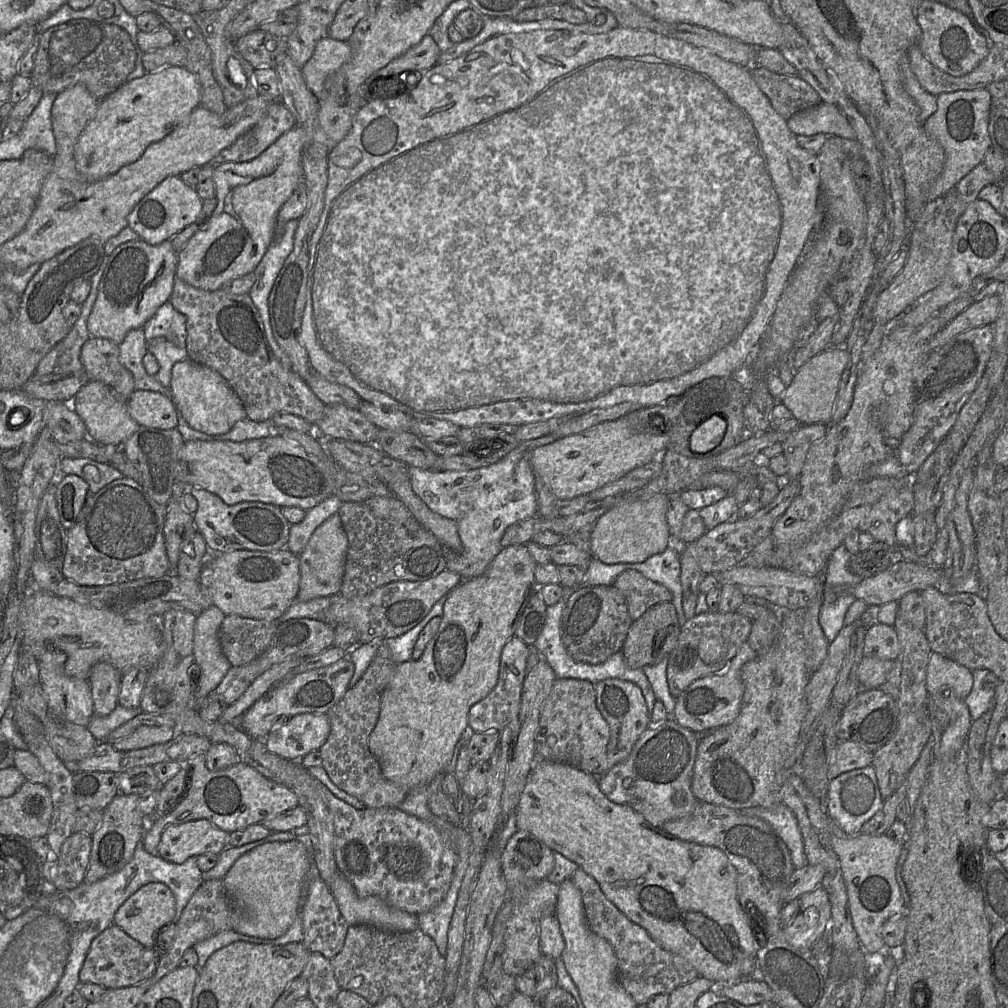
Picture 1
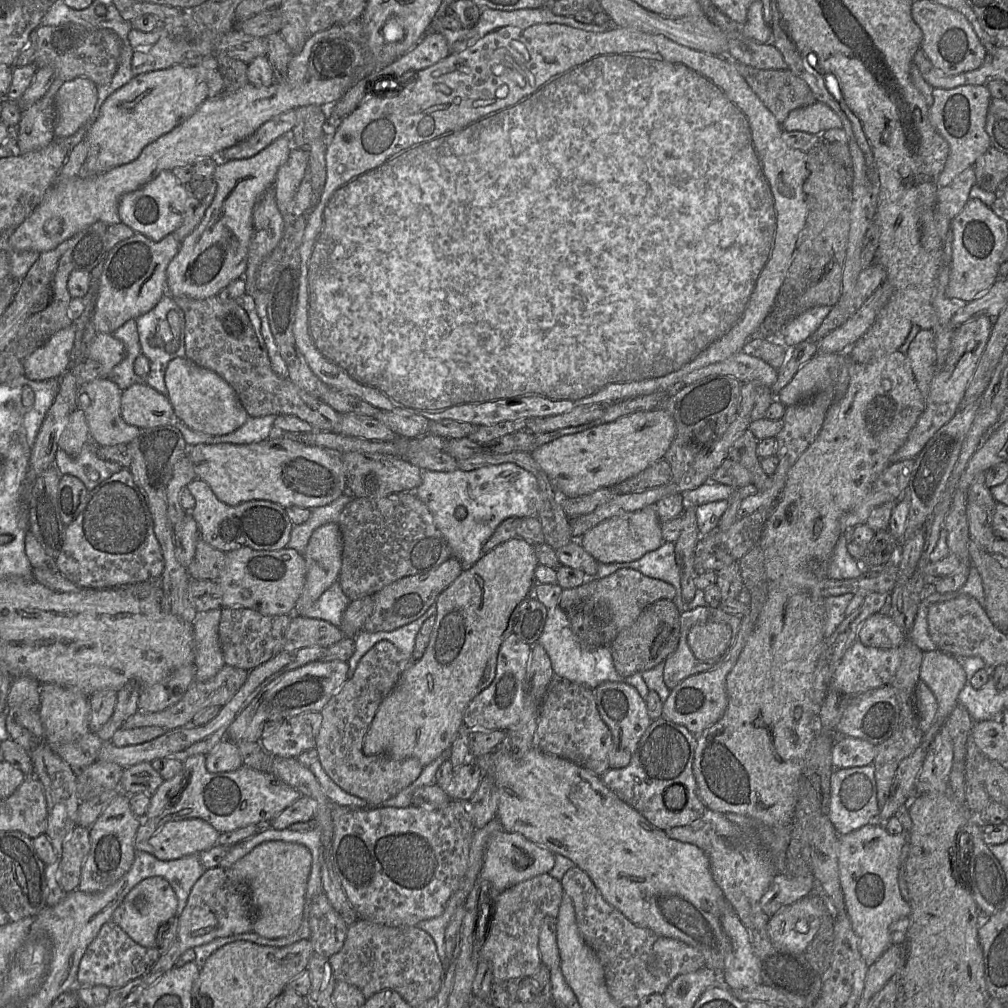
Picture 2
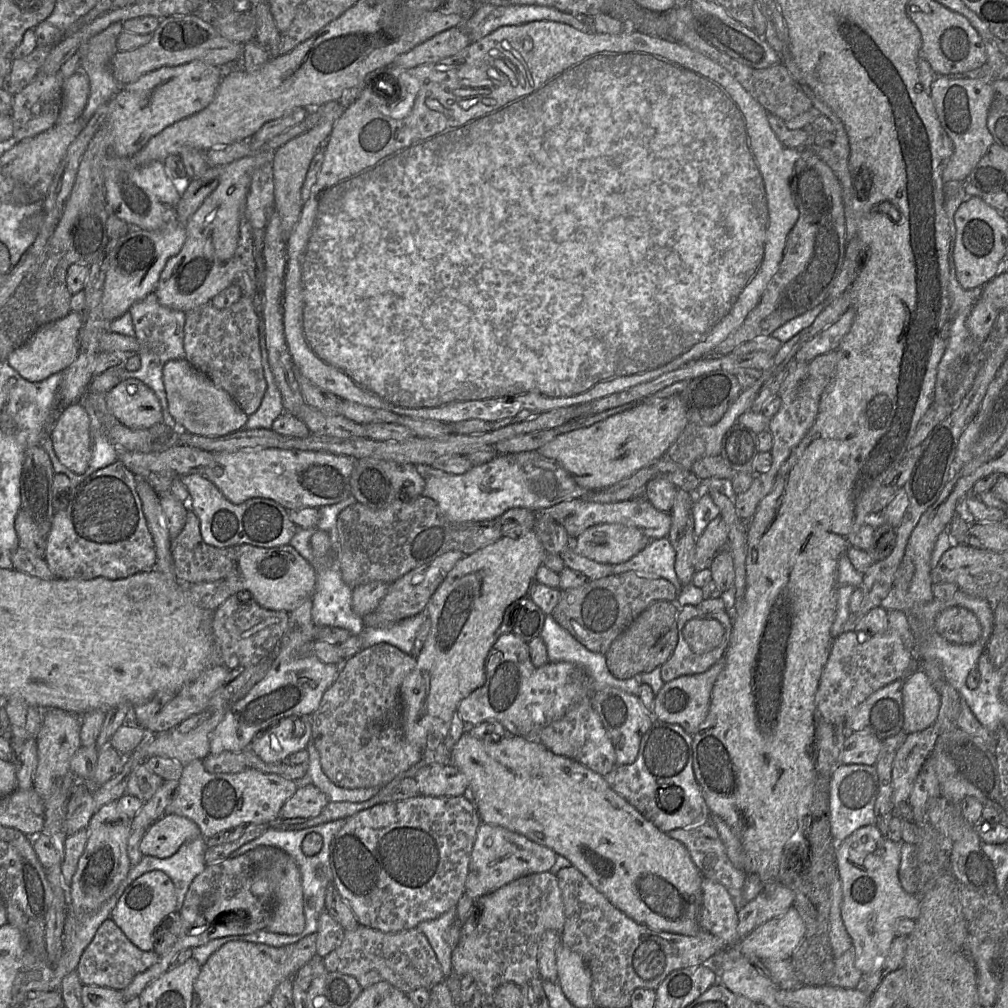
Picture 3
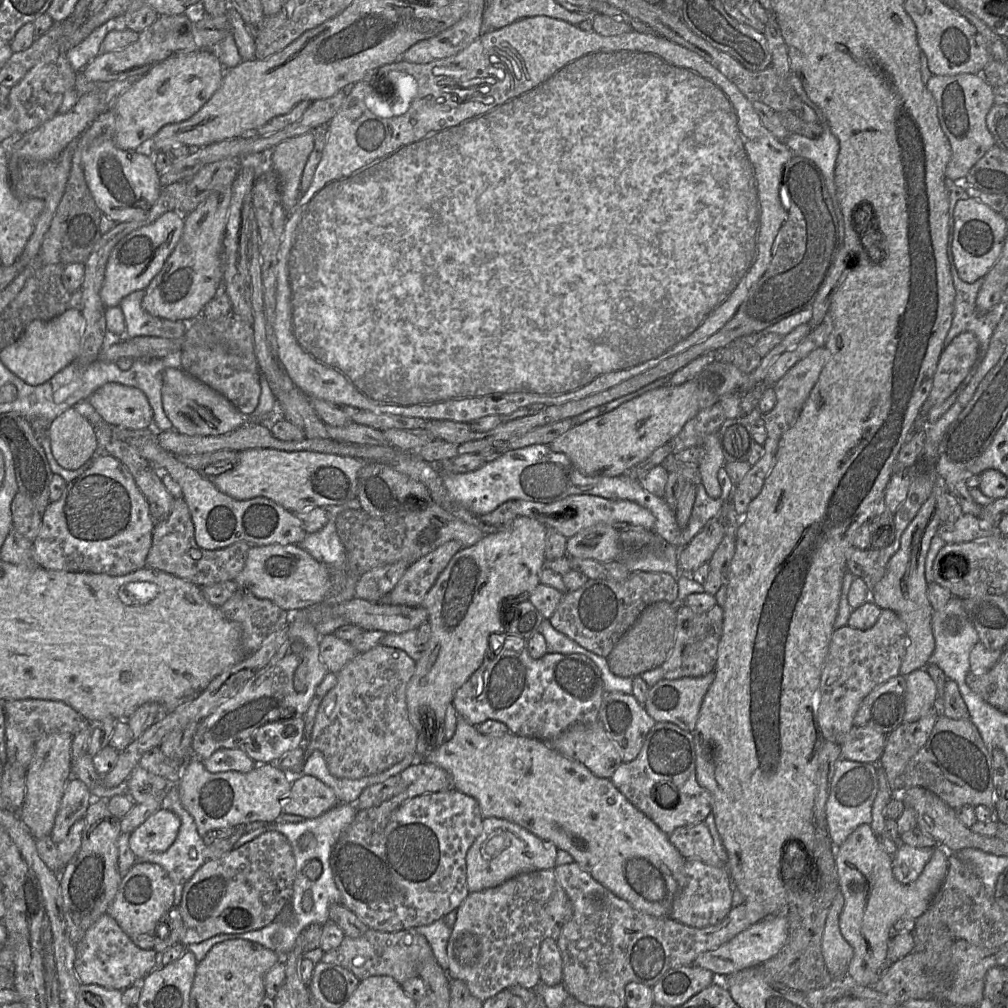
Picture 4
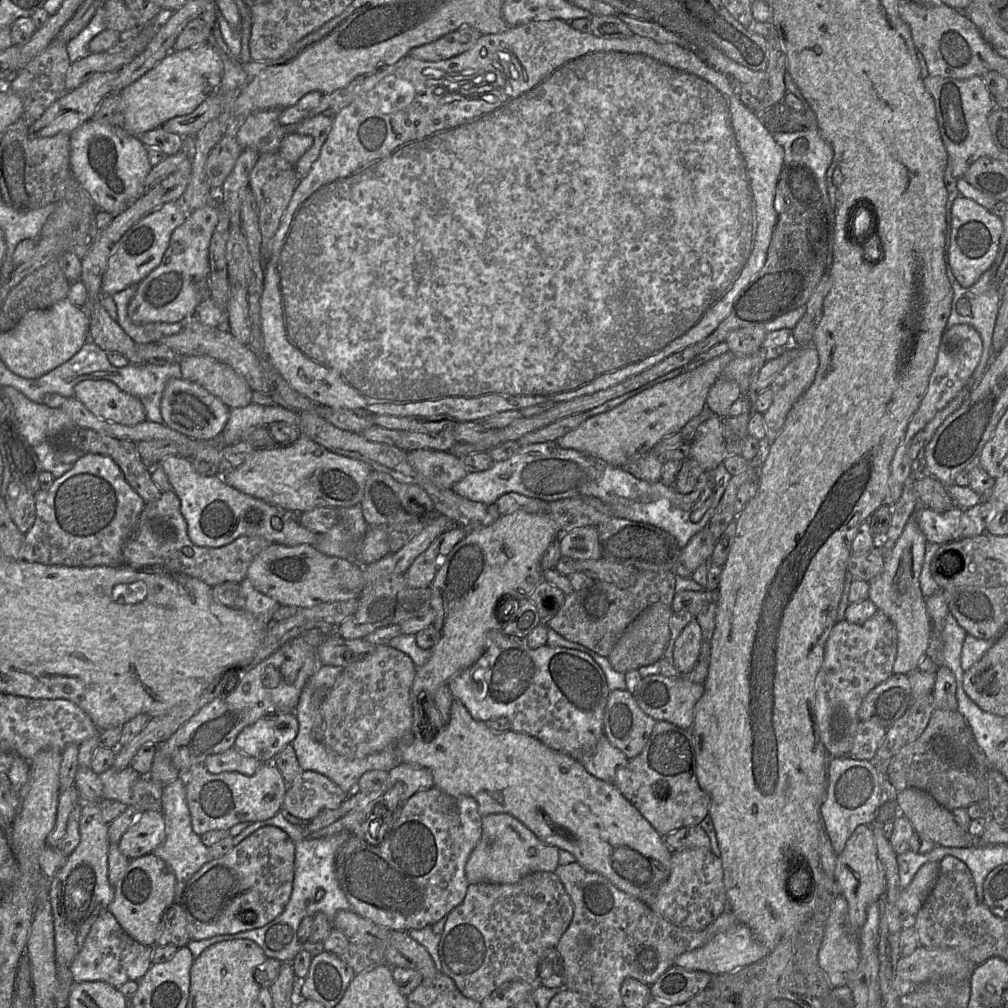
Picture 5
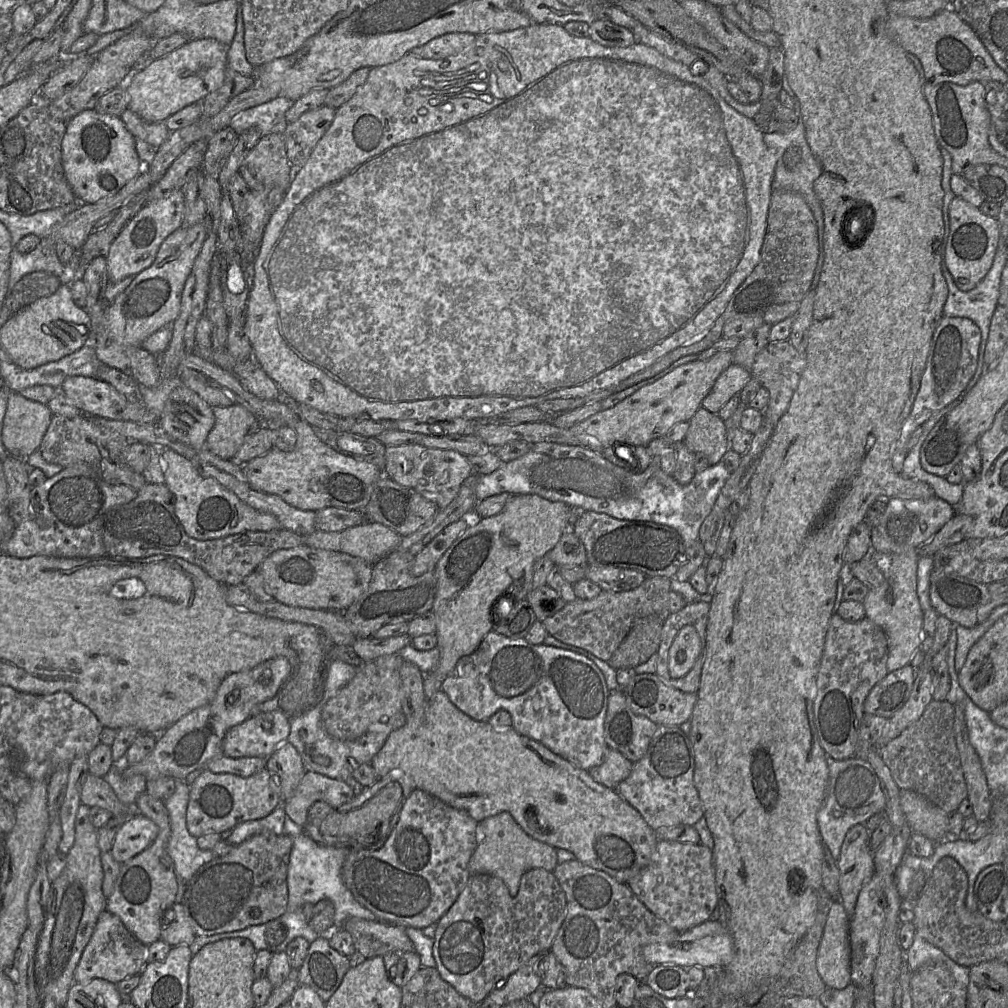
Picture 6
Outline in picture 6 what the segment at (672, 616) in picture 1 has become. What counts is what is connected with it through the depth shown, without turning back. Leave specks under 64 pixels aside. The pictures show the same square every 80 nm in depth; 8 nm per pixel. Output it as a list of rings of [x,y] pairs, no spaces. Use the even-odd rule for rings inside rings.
[[[653,615],[639,619],[608,661],[609,665],[615,670],[635,668],[656,655],[664,621]]]

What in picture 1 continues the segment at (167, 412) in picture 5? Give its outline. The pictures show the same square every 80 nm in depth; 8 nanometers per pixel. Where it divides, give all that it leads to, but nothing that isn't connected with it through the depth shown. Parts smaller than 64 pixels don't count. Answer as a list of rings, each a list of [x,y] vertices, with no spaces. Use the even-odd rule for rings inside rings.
[[[189,359],[173,365],[169,389],[171,400],[189,426],[205,434],[225,434],[238,421],[247,418],[244,406],[230,384],[215,370]]]

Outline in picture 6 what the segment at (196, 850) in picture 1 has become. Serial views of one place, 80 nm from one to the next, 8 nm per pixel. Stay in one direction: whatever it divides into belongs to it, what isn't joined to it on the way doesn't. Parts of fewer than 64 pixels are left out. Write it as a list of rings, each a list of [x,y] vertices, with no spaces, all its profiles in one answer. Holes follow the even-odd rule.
[[[133,814],[117,832],[110,853],[123,864],[150,847],[159,833],[158,826],[142,814]]]

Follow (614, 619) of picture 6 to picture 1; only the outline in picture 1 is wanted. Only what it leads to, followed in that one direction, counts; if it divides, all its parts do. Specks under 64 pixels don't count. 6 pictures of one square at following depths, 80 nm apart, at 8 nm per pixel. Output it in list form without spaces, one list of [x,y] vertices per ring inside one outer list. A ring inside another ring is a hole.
[[[634,569],[623,571],[613,586],[624,595],[633,622],[639,619],[651,606],[672,600],[672,593],[669,589],[649,580]]]

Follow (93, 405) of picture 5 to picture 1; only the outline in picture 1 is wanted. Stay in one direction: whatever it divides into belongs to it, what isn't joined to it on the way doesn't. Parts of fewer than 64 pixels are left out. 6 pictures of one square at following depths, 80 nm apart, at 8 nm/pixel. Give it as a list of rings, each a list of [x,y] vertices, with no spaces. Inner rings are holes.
[[[135,390],[126,402],[130,416],[141,426],[163,430],[177,426],[177,409],[173,401],[159,392]]]

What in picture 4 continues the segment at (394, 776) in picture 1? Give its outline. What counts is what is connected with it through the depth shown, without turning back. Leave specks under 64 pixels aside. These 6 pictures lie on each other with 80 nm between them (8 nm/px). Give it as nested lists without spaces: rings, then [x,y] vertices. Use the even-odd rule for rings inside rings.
[[[518,516],[509,529],[486,534],[473,546],[462,547],[451,558],[428,591],[422,606],[427,609],[429,614],[428,622],[431,627],[431,636],[426,650],[422,652],[421,658],[416,661],[414,675],[406,688],[409,720],[418,733],[423,729],[423,710],[432,711],[436,724],[444,725],[446,709],[452,703],[455,692],[483,662],[488,650],[490,635],[506,632],[506,624],[514,614],[517,604],[527,601],[540,584],[540,574],[546,561],[546,532],[547,527],[537,520],[526,516]]]

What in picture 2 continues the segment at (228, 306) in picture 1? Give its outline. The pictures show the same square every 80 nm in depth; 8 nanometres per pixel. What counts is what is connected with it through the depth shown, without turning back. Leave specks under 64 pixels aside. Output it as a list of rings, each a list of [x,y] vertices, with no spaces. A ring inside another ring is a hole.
[[[245,293],[228,302],[221,301],[217,295],[205,299],[193,299],[180,295],[173,297],[173,300],[184,313],[185,357],[196,365],[221,376],[235,390],[249,417],[294,415],[308,422],[313,431],[335,432],[340,418],[337,411],[321,399],[313,397],[296,386],[288,377],[281,378],[273,371],[252,296]]]

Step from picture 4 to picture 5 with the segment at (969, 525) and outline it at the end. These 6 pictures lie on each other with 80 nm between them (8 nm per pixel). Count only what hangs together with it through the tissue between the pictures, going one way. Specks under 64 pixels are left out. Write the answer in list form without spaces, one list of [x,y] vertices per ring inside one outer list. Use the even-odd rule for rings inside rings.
[[[919,505],[912,514],[928,542],[945,544],[961,538],[960,519],[964,509],[954,506],[946,512],[936,512]]]

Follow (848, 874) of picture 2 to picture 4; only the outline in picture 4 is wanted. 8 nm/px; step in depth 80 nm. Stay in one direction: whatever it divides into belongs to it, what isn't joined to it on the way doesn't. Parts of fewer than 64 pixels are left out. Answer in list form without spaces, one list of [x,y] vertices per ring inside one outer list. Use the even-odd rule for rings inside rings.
[[[870,824],[858,826],[835,850],[835,864],[845,905],[840,914],[841,933],[853,947],[848,978],[860,986],[874,986],[886,962],[895,923],[901,918],[916,920],[928,908],[948,870],[948,852],[936,847],[919,877],[909,884],[899,883],[893,873],[893,860],[881,846]]]

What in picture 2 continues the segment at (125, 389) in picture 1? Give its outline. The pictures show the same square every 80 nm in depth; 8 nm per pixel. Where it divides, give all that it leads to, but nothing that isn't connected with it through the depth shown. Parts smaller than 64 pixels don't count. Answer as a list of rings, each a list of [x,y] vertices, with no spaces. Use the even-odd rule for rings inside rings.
[[[97,333],[86,348],[86,358],[99,362],[103,368],[103,377],[107,377],[126,355],[122,341],[113,334]]]

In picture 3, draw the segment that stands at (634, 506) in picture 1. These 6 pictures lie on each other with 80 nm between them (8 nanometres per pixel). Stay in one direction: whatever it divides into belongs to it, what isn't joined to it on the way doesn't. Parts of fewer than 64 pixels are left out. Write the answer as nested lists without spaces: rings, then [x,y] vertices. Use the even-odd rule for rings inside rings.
[[[601,523],[585,529],[570,546],[577,554],[603,564],[628,561],[650,542],[641,530],[618,523]]]

